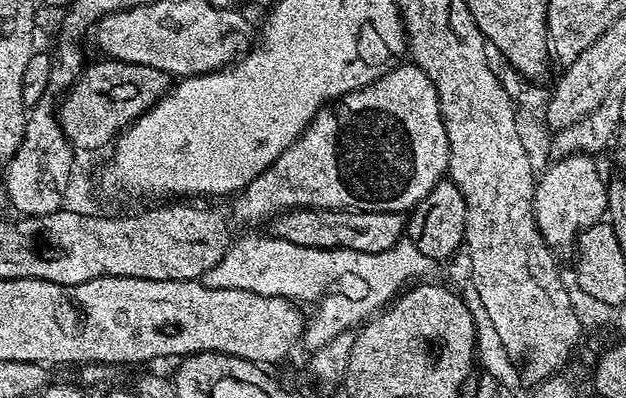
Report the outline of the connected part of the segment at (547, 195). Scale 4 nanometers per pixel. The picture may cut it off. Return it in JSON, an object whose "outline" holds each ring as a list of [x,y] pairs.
{"outline":[[[576,153],[574,155],[565,155],[554,160],[555,164],[552,165],[551,168],[548,169],[547,172],[542,172],[541,178],[535,184],[535,196],[533,197],[533,201],[531,204],[533,205],[533,213],[535,214],[535,220],[537,221],[537,229],[541,233],[541,237],[545,242],[548,243],[550,247],[553,249],[560,249],[559,247],[567,247],[576,242],[580,233],[582,233],[585,229],[589,229],[589,225],[593,225],[594,223],[600,222],[606,216],[607,213],[607,184],[605,182],[605,176],[603,177],[602,173],[599,172],[599,167],[595,164],[596,160],[592,158],[590,155],[584,155],[582,153]]]}

